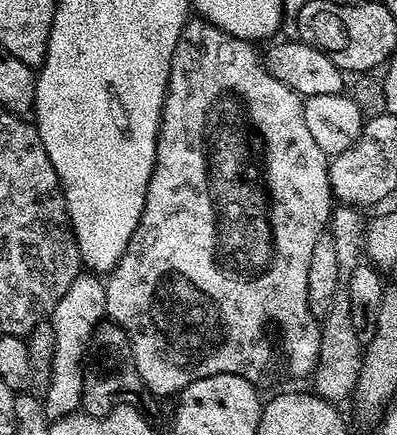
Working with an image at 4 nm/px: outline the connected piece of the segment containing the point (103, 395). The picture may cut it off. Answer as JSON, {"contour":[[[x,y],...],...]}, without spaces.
{"contour":[[[103,322],[94,329],[88,349],[89,359],[85,361],[81,411],[90,416],[107,416],[120,405],[132,406],[148,418],[158,412],[159,397],[143,384],[140,370],[136,370],[136,358],[132,358],[132,346],[128,334],[113,322]]]}

